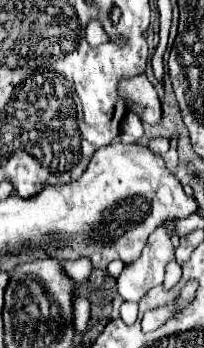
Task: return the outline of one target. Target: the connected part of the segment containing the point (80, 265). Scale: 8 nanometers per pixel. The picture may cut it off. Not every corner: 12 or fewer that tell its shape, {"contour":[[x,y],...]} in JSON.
{"contour":[[79,257],[63,263],[67,275],[77,283],[87,281],[91,259]]}

